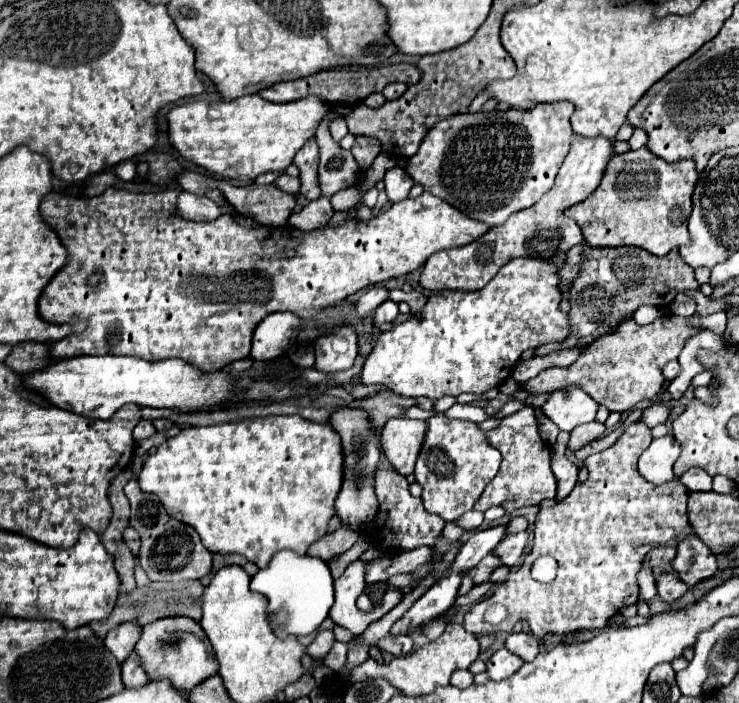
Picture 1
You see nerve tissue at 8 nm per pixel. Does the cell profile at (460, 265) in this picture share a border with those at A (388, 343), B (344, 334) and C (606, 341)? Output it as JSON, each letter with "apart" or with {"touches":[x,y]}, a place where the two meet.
{"A":{"touches":[496,274]},"B":"apart","C":"apart"}

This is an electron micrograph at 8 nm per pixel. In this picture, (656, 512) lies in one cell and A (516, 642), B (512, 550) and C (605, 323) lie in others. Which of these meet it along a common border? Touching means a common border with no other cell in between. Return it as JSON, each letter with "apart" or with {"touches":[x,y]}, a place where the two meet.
{"A":{"touches":[534,636]},"B":{"touches":[526,550]},"C":"apart"}

